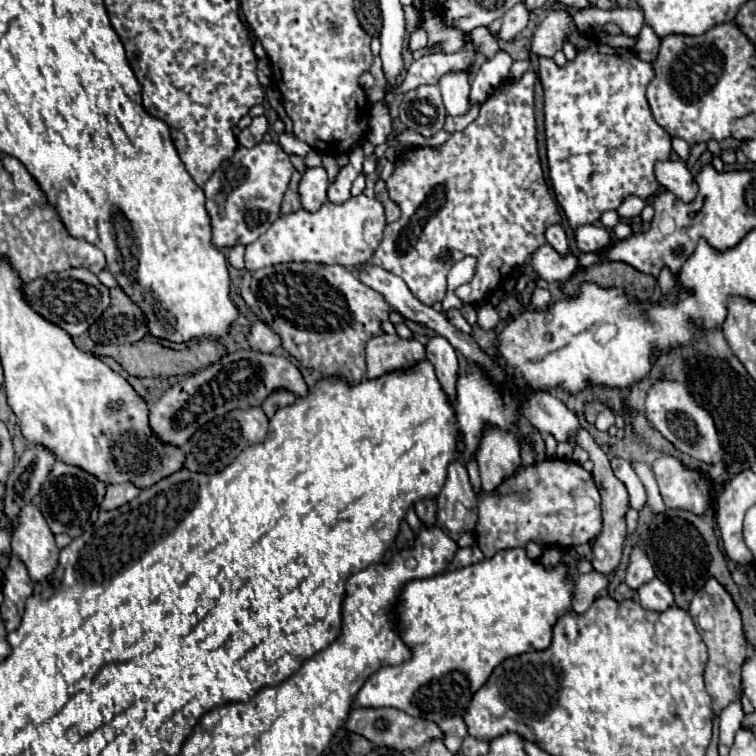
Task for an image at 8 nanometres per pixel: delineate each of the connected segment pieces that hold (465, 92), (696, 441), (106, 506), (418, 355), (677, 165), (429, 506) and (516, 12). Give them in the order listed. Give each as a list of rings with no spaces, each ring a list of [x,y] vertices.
[[[448,71],[440,77],[438,87],[444,97],[444,107],[448,115],[464,115],[470,105],[468,105],[468,95],[470,95],[470,71]]]
[[[658,379],[646,393],[646,417],[654,425],[654,429],[660,431],[662,437],[668,439],[678,451],[706,463],[716,463],[722,457],[718,433],[716,433],[710,413],[702,409],[694,401],[694,397],[690,397],[684,383]]]
[[[126,483],[126,485],[108,485],[106,487],[106,497],[100,503],[100,511],[118,509],[124,503],[132,501],[138,493],[140,493],[140,489],[136,485],[130,485],[130,483]]]
[[[372,337],[366,345],[368,379],[378,379],[392,371],[404,371],[426,359],[422,343],[400,337]]]
[[[662,161],[656,165],[658,183],[674,193],[680,201],[690,203],[698,193],[698,183],[694,175],[688,171],[684,161]]]
[[[420,499],[414,503],[414,509],[424,525],[436,523],[436,499]]]
[[[524,1],[516,3],[506,15],[504,15],[504,23],[502,23],[502,29],[498,31],[498,37],[504,39],[504,41],[510,41],[514,39],[526,25],[528,25],[528,9],[524,5]]]

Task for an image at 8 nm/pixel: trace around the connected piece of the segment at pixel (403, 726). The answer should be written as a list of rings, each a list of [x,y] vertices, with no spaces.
[[[354,707],[350,711],[350,717],[346,721],[346,727],[354,733],[364,735],[366,739],[370,739],[374,745],[388,745],[394,749],[420,749],[426,741],[432,739],[442,739],[444,731],[434,723],[434,721],[426,721],[420,717],[410,717],[408,713],[402,713],[398,709],[392,707],[382,707],[382,709],[364,709],[364,707]]]

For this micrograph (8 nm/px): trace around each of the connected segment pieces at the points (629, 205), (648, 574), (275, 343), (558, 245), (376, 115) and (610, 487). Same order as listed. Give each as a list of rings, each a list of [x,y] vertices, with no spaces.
[[[628,197],[628,199],[620,205],[618,215],[620,215],[620,217],[624,217],[624,219],[636,217],[636,215],[640,215],[640,213],[642,213],[644,205],[646,205],[646,203],[644,203],[642,199],[638,199],[638,197]]]
[[[636,547],[630,555],[630,565],[626,571],[626,585],[630,589],[640,589],[644,583],[654,579],[654,569],[642,547]]]
[[[256,323],[256,325],[252,325],[252,329],[250,329],[248,343],[250,343],[250,347],[256,349],[256,351],[272,353],[274,349],[278,349],[278,347],[282,345],[282,339],[280,339],[280,335],[274,333],[268,325]]]
[[[552,225],[552,227],[546,231],[546,241],[548,241],[562,257],[566,257],[566,255],[570,253],[566,233],[564,233],[564,229],[562,229],[560,225]]]
[[[378,101],[372,107],[372,121],[368,129],[368,141],[372,145],[382,145],[392,135],[392,117],[388,115],[388,105]]]
[[[580,427],[576,433],[574,433],[574,439],[570,439],[572,443],[580,445],[584,451],[588,451],[590,455],[590,461],[594,463],[594,469],[592,469],[592,475],[594,475],[594,481],[598,485],[598,491],[602,495],[602,517],[604,517],[604,527],[602,527],[602,533],[596,537],[594,545],[592,545],[592,565],[596,571],[602,571],[602,573],[610,573],[618,567],[620,559],[622,559],[622,547],[624,547],[624,541],[626,541],[626,511],[630,509],[630,501],[628,501],[628,491],[624,487],[624,483],[614,475],[612,467],[610,467],[610,459],[608,455],[600,449],[600,445],[592,439],[592,435]]]

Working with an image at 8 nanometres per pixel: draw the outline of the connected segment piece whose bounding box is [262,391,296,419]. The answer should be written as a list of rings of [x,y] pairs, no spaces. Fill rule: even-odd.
[[[274,391],[274,393],[264,401],[262,411],[266,413],[266,417],[268,417],[268,419],[272,419],[272,417],[274,417],[274,413],[276,413],[278,409],[292,405],[294,401],[296,401],[296,397],[294,397],[292,393],[288,393],[288,391]]]

